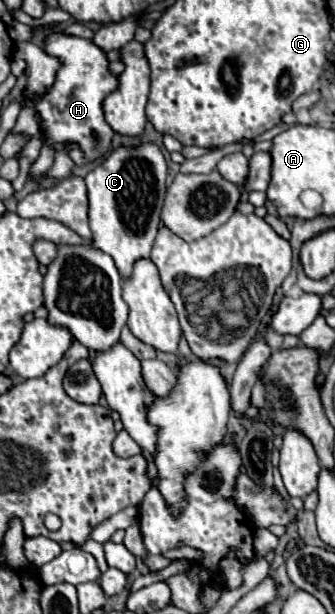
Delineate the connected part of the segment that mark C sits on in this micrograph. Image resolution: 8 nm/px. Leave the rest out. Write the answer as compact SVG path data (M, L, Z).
M139 143L137 147L121 145L85 177L89 191L89 225L93 231L91 243L113 257L123 277L129 275L137 259L149 257L161 223L159 215L165 197L165 179L167 163L155 143Z

